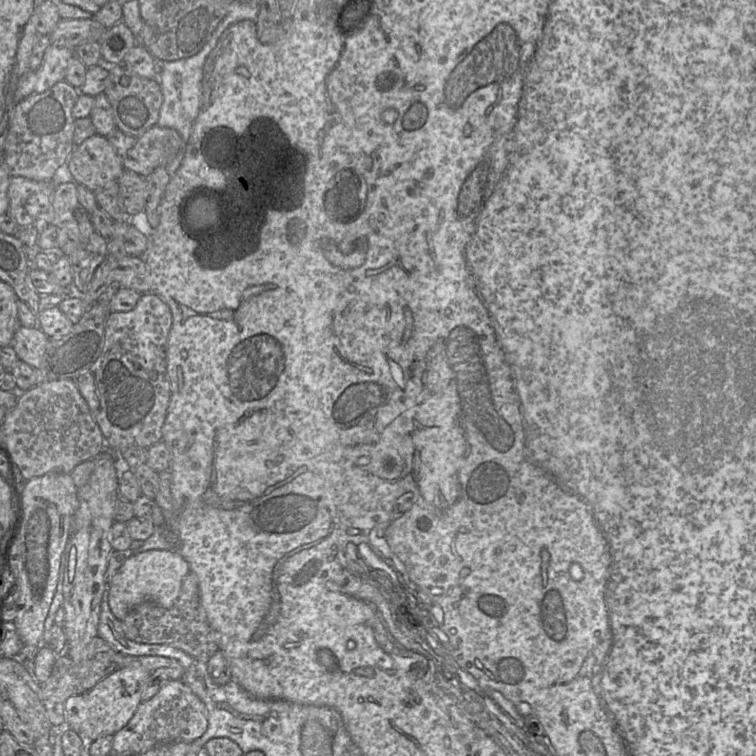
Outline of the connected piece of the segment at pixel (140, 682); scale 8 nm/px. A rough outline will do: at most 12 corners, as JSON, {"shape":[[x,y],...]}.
{"shape":[[116,669],[64,704],[86,741],[113,737],[133,717],[150,672]]}

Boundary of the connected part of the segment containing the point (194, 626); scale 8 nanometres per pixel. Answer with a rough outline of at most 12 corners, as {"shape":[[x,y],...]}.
{"shape":[[197,578],[170,608],[143,602],[122,628],[205,663],[219,650]]}

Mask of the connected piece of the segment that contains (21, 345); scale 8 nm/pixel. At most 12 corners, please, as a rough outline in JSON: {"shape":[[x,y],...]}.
{"shape":[[20,325],[11,346],[21,361],[41,368],[48,336]]}

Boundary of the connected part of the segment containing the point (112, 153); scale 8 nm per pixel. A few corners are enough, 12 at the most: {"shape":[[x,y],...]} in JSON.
{"shape":[[97,134],[75,146],[68,177],[92,192],[117,181],[123,157]]}

